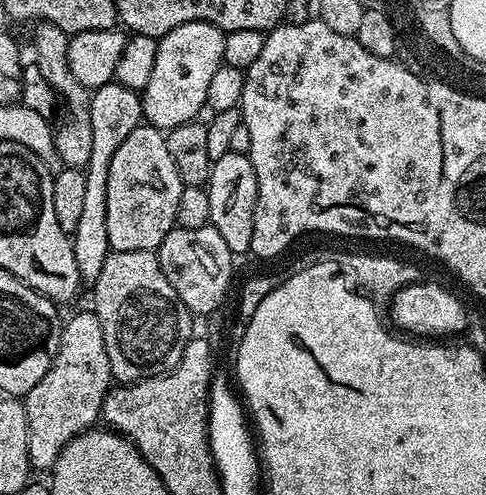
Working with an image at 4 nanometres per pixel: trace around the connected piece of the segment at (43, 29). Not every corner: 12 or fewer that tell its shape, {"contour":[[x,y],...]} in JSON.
{"contour":[[37,24],[34,64],[69,115],[55,130],[61,166],[84,169],[90,90],[68,66],[69,34]]}

